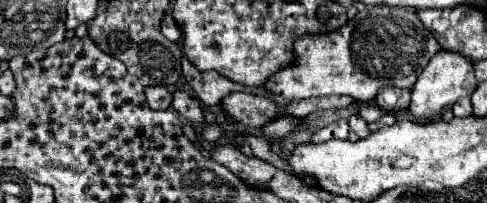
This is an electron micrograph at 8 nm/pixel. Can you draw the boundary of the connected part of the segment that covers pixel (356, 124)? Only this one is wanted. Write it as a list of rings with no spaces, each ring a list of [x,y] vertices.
[[[351,115],[349,117],[349,127],[359,135],[359,137],[367,137],[371,131],[369,131],[369,127],[367,127],[367,123],[365,123],[365,119],[361,119],[359,115]]]

